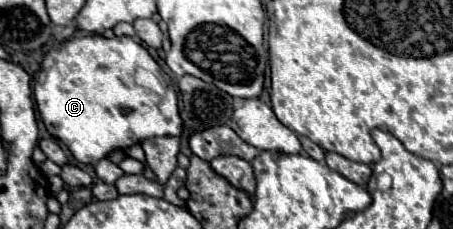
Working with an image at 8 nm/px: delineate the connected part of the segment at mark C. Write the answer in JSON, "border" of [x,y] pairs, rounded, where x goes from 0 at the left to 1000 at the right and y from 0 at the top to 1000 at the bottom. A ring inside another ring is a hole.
{"border":[[[225,153],[166,157],[166,170],[152,170],[152,179],[139,179],[139,188],[130,188],[130,197],[121,197],[121,205],[99,240],[99,258],[95,258],[95,275],[91,275],[91,301],[86,301],[86,310],[77,319],[77,336],[73,336],[73,432],[77,432],[77,459],[82,459],[86,511],[91,511],[95,537],[99,537],[99,563],[104,563],[117,598],[126,598],[135,624],[143,624],[148,651],[161,668],[161,686],[166,686],[179,721],[210,721],[214,703],[232,694],[245,659],[263,659],[263,651],[276,659],[276,651],[285,651],[289,633],[302,633],[302,624],[311,624],[311,616],[320,616],[320,607],[329,607],[329,598],[347,598],[347,590],[395,590],[395,581],[400,581],[400,511],[395,511],[395,485],[391,485],[391,432],[360,424],[360,415],[351,415],[351,406],[338,406],[338,397],[302,371],[298,328],[302,328],[307,301],[333,310],[338,328],[347,328],[347,345],[351,345],[355,362],[369,362],[369,371],[373,371],[373,354],[377,354],[377,345],[355,310],[351,275],[325,231],[325,214],[320,214],[311,188],[294,179],[285,157],[254,157],[245,162],[245,170],[236,170],[236,162]]]}

